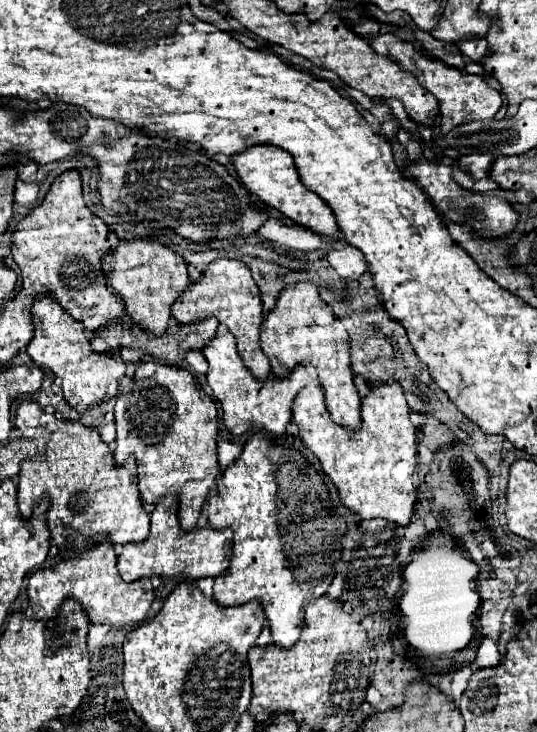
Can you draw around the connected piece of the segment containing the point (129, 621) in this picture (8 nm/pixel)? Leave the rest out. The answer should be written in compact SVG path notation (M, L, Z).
M103 541L89 553L83 553L83 557L61 561L53 569L35 571L29 577L29 585L27 585L27 595L29 595L29 603L33 607L35 619L43 623L51 623L57 617L57 611L61 609L63 601L73 599L83 605L83 611L87 613L89 621L95 625L107 623L111 627L127 627L143 621L155 599L151 581L139 579L133 583L125 583L117 573L115 561L117 557L115 557L113 545Z

